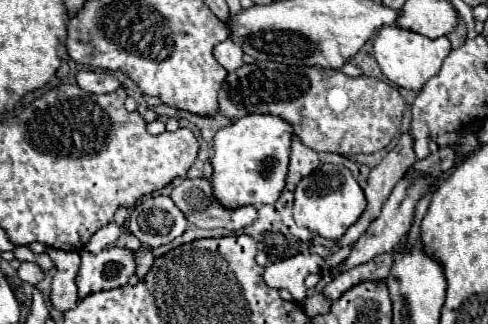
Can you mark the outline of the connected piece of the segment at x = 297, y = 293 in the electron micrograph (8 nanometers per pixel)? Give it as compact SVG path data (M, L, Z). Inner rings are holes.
M298 254L294 258L286 258L278 264L270 264L264 272L264 280L270 288L286 288L294 296L294 300L306 298L304 278L308 274L318 274L322 270L322 256L318 254Z

